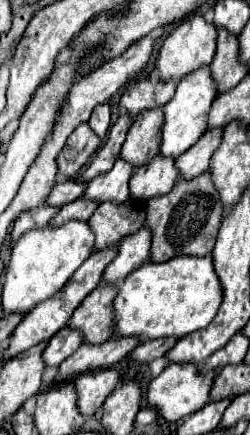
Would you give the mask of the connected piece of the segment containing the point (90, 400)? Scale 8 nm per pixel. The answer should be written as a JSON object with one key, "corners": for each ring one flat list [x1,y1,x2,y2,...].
{"corners":[[105,368,97,372,85,372,75,378,75,388,79,394,77,406,83,416,93,416,105,402,105,398,119,384,119,372,115,368]]}

